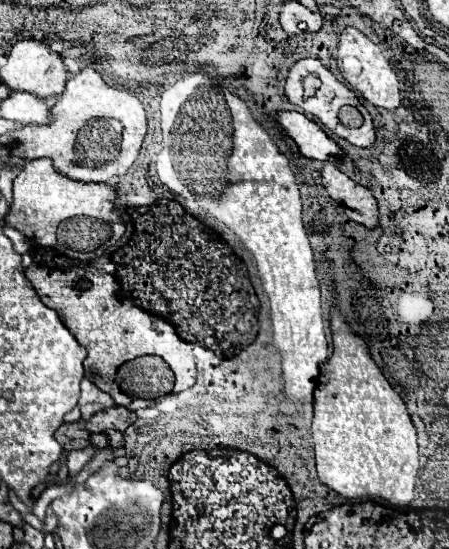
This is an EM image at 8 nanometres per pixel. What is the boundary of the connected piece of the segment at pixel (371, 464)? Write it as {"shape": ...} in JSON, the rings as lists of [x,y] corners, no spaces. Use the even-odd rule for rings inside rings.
{"shape":[[[331,309],[331,331],[333,331],[333,355],[321,363],[321,375],[315,389],[315,415],[311,423],[311,437],[315,443],[315,459],[319,479],[347,499],[371,499],[385,501],[395,507],[405,507],[415,497],[415,479],[419,471],[417,455],[417,431],[411,423],[403,399],[389,385],[381,369],[371,359],[369,347],[357,333],[351,331],[343,311]]]}

